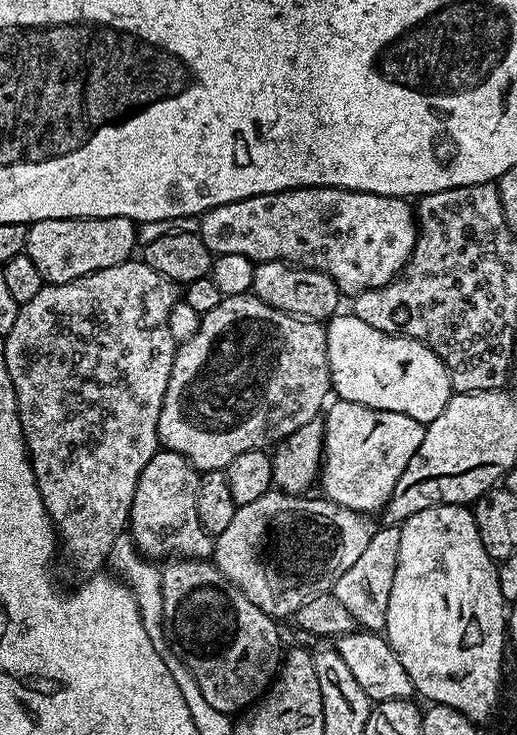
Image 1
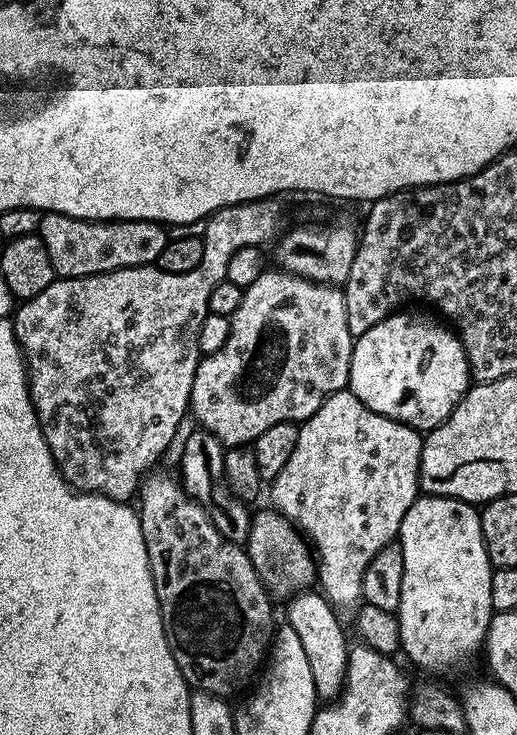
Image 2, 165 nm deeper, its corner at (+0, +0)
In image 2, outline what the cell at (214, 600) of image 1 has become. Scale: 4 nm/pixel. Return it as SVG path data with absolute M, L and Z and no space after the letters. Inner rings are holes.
M163 470L145 475L138 489L139 500L140 525L170 654L174 654L178 670L193 689L231 697L231 692L238 691L255 674L256 667L258 672L265 663L274 635L270 593L258 578L247 551L224 539L215 528L208 508L192 499L175 475Z

